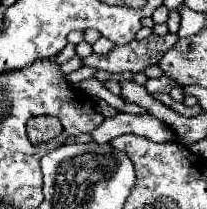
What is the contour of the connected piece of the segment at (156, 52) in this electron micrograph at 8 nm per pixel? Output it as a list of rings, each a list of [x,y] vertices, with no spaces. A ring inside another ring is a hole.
[[[149,35],[143,41],[131,41],[125,45],[115,45],[107,55],[89,55],[83,59],[83,65],[103,69],[109,73],[139,73],[149,65],[159,63],[159,59],[175,45],[177,35]]]

